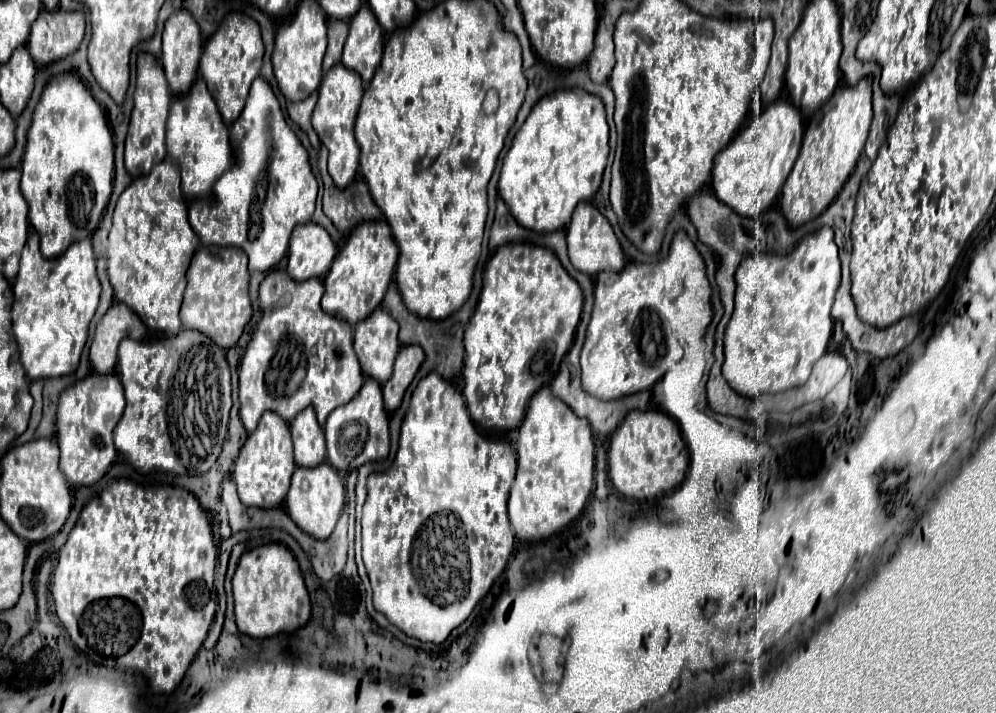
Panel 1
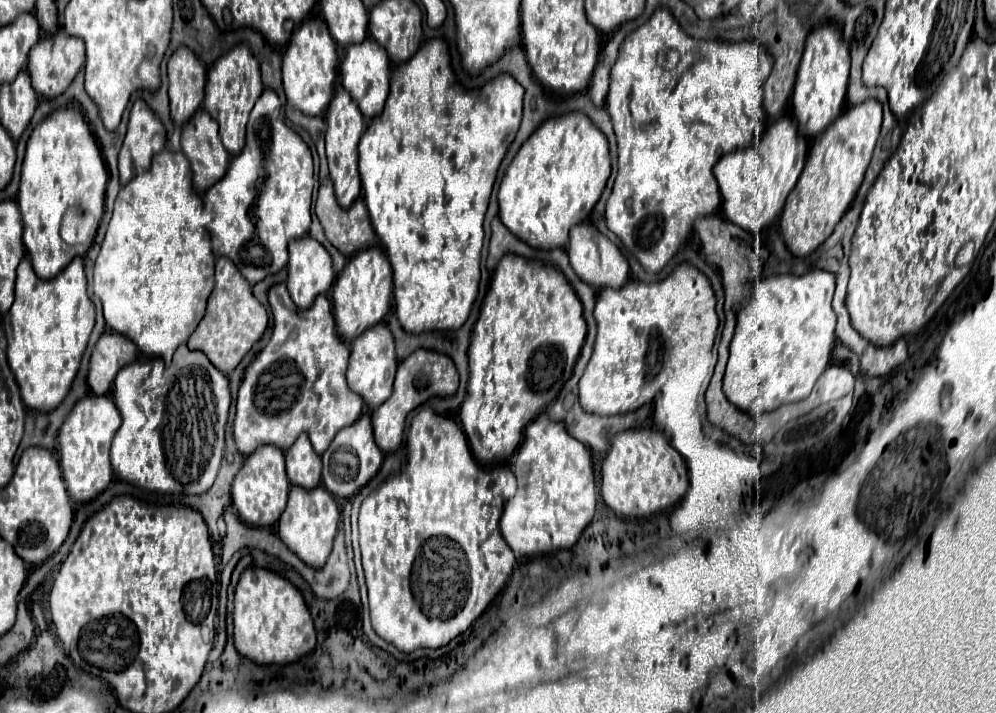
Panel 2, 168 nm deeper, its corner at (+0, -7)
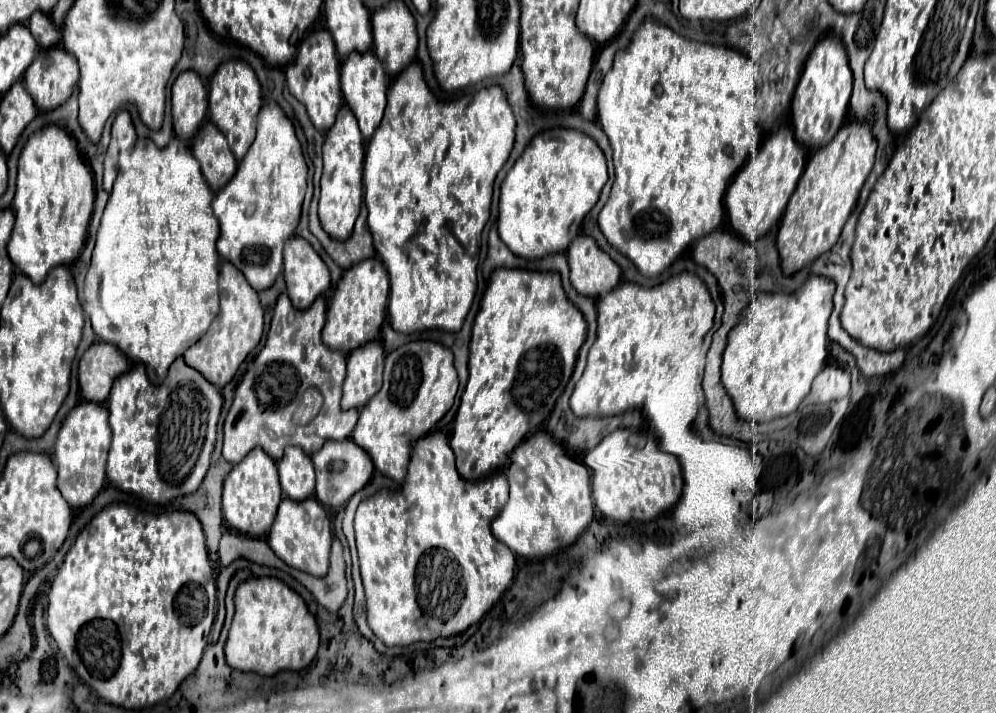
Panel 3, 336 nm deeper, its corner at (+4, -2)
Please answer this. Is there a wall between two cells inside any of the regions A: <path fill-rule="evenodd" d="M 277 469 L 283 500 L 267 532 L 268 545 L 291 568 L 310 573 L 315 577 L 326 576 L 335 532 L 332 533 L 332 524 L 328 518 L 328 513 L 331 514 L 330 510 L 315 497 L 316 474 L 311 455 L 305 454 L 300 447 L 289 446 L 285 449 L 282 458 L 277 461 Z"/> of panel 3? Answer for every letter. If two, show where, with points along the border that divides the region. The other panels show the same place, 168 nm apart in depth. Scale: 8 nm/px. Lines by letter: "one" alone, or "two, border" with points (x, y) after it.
A: two, border (283, 497), (296, 500), (314, 497)

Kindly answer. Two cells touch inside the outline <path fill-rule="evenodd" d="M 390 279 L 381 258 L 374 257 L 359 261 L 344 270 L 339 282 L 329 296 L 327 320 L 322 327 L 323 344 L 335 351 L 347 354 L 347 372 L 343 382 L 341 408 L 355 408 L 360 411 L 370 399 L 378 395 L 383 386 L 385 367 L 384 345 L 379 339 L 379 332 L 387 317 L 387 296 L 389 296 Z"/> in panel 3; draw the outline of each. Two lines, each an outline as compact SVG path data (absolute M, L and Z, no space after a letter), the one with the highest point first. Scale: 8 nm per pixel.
M374 257L359 261L344 270L339 282L331 290L329 296L327 320L322 327L323 344L335 351L349 354L362 347L369 340L379 339L379 332L387 317L387 296L389 296L390 279L381 258Z
M381 339L369 340L347 355L341 408L360 411L383 386L385 351Z

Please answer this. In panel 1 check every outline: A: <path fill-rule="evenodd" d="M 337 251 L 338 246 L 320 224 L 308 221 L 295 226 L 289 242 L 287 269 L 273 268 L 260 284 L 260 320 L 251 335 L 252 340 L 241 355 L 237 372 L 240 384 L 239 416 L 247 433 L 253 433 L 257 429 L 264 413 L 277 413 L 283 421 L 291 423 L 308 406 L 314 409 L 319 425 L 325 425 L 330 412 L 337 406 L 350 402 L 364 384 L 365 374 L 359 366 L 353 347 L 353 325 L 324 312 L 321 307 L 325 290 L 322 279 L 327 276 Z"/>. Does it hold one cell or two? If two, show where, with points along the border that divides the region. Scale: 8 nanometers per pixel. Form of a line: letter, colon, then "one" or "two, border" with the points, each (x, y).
A: two, border (287, 269), (287, 273), (296, 281), (303, 281), (310, 277), (321, 279)

